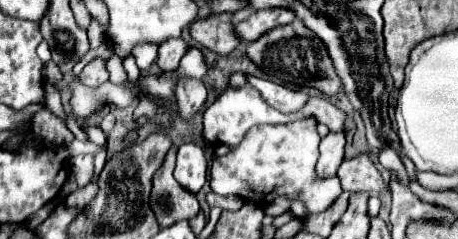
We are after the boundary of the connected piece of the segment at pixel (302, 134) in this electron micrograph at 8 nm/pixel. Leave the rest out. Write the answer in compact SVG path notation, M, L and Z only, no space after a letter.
M303 117L283 125L253 127L243 143L231 147L231 153L211 161L211 191L219 195L239 195L261 205L269 205L285 193L291 199L303 199L309 213L325 211L343 189L337 177L323 181L315 177L315 153L319 153L319 141L315 117Z

